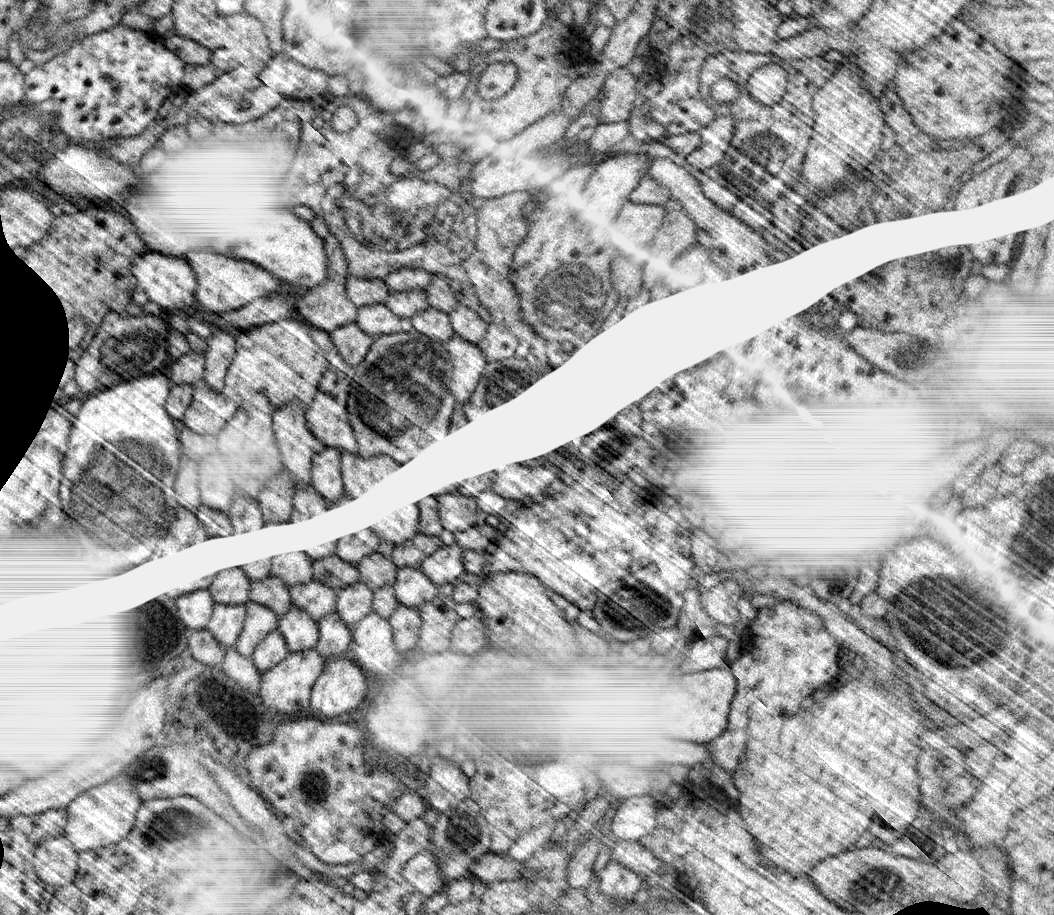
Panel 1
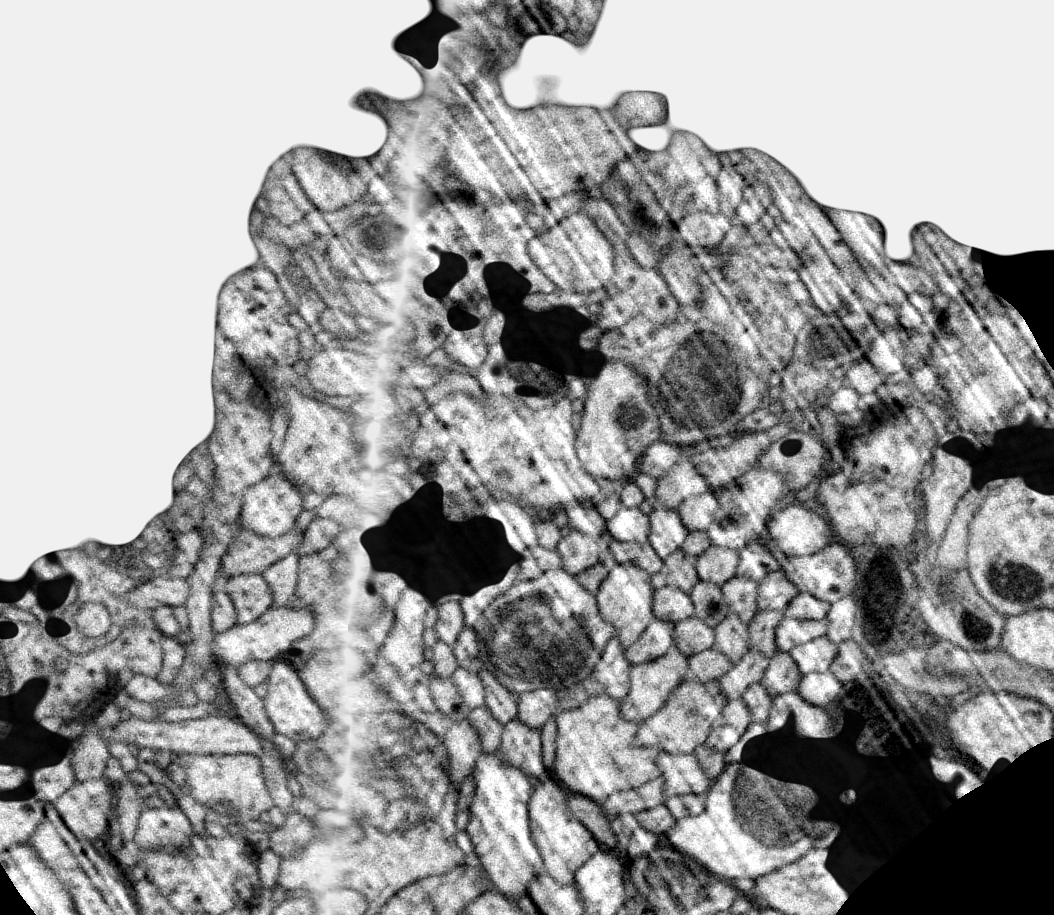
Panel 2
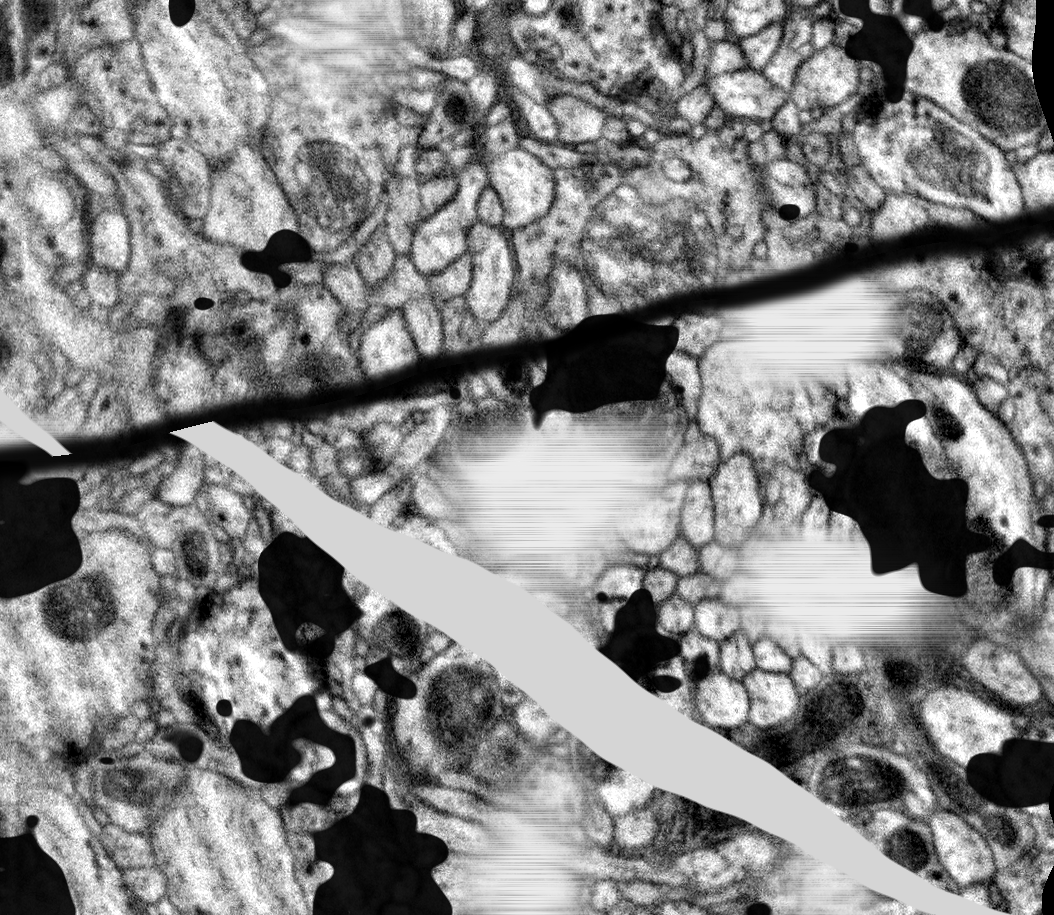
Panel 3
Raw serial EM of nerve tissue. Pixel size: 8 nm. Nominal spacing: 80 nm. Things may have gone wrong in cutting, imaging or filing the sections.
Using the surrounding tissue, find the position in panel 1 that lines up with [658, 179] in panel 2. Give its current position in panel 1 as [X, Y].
[697, 818]

